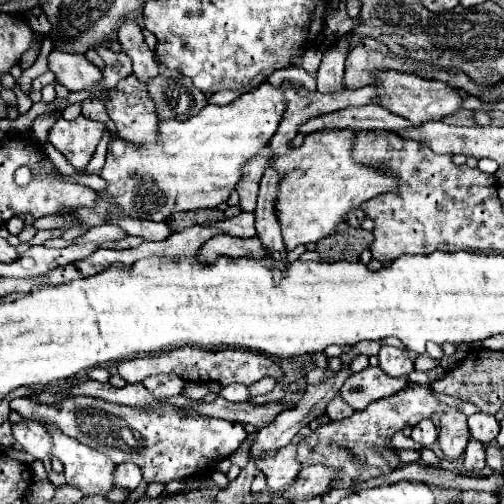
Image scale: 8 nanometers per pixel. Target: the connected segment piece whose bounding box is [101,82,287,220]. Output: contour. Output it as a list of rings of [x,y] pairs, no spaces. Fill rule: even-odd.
[[[263,82],[257,90],[245,92],[235,102],[227,106],[211,106],[207,104],[197,116],[179,122],[165,120],[159,124],[159,142],[135,146],[121,138],[111,138],[107,160],[101,170],[101,178],[107,180],[107,192],[115,196],[113,200],[133,218],[147,220],[165,220],[169,214],[177,210],[197,210],[197,208],[215,208],[227,202],[231,190],[235,190],[237,182],[243,178],[243,166],[249,162],[263,146],[269,144],[271,136],[277,132],[279,122],[283,118],[287,104],[283,96],[283,86],[273,86]]]

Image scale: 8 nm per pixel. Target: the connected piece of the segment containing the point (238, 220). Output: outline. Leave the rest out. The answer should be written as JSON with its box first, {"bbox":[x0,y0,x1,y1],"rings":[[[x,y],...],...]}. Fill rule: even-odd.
{"bbox":[215,212,257,236],"rings":[[[241,212],[239,216],[233,216],[233,218],[227,218],[215,226],[219,226],[221,230],[229,232],[231,236],[255,236],[257,230],[255,230],[255,216],[249,214],[249,212]]]}

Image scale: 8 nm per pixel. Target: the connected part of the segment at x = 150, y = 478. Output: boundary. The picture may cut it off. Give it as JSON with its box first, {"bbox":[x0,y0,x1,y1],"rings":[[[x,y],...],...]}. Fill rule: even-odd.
{"bbox":[9,374,245,484],"rings":[[[175,374],[147,378],[145,386],[159,402],[159,408],[155,410],[111,404],[89,396],[73,396],[71,400],[67,398],[59,404],[33,404],[27,398],[15,398],[9,406],[27,420],[55,422],[65,436],[107,454],[115,464],[131,460],[141,468],[143,480],[149,484],[169,482],[205,474],[217,464],[217,460],[231,456],[245,440],[245,430],[239,422],[223,422],[223,418],[203,416],[193,410],[173,406],[169,398],[181,394],[181,384],[185,384],[185,380]]]}

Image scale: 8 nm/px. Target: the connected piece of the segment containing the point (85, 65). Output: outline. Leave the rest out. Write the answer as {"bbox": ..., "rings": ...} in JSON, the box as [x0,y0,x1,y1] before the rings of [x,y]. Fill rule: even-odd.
{"bbox":[49,50,103,92],"rings":[[[53,50],[49,54],[49,70],[55,72],[59,84],[63,84],[67,90],[73,92],[91,88],[103,80],[101,70],[81,54],[67,54]]]}

